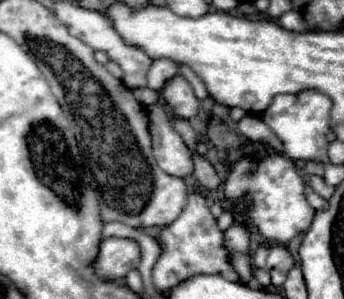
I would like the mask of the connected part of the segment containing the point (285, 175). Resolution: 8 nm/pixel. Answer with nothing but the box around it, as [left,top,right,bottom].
[225,154,315,244]

